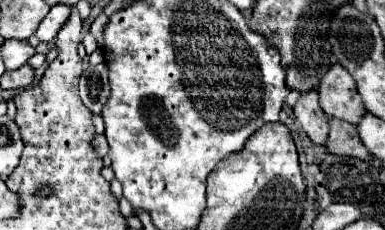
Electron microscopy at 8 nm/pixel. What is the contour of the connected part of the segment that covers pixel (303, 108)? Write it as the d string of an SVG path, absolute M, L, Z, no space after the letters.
M309 93L307 97L299 97L293 111L295 111L295 117L301 123L303 131L307 133L307 137L317 145L325 145L327 135L329 135L329 121L327 121L325 111L319 107L317 93Z

